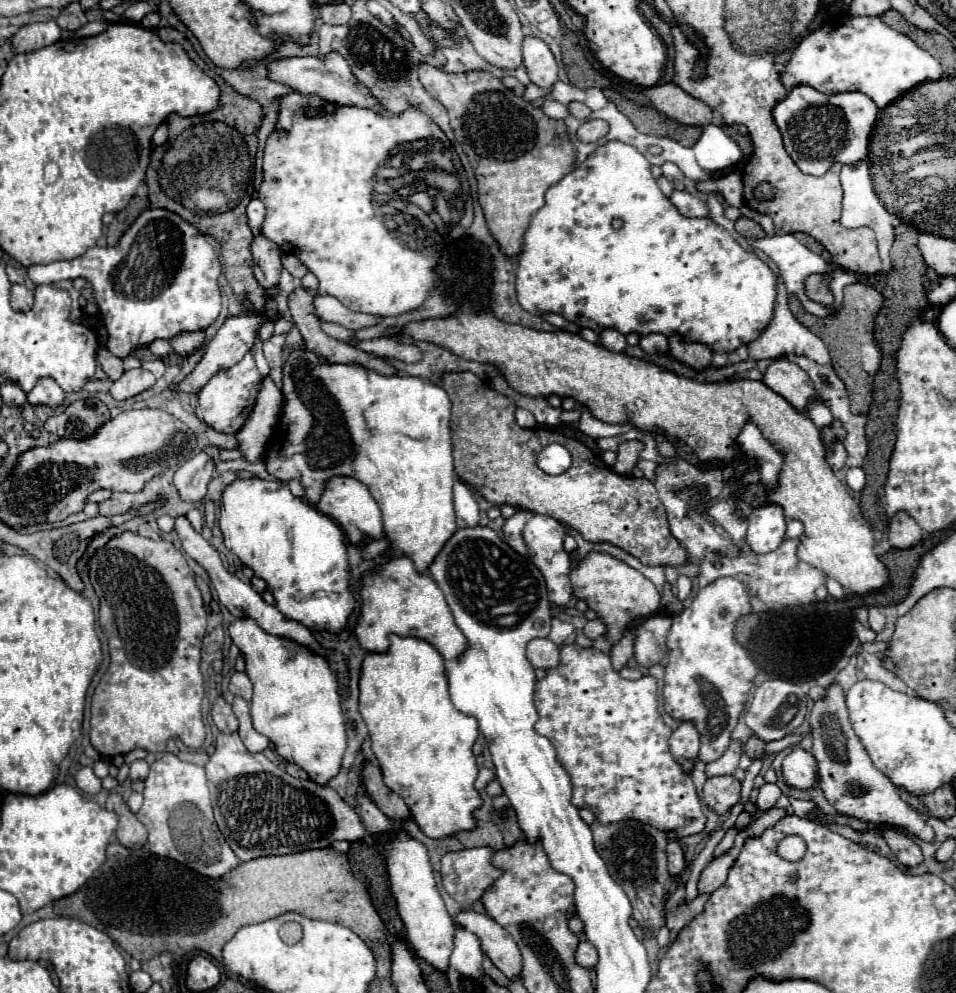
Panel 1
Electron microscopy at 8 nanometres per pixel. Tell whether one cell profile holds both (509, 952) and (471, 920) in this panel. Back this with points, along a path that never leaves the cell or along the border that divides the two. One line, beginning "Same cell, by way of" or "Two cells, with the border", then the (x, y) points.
Same cell, by way of (502, 943)

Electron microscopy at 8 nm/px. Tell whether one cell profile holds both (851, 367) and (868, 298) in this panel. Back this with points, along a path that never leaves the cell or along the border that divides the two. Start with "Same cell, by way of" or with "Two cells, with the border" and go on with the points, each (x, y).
Same cell, by way of (864, 318)

